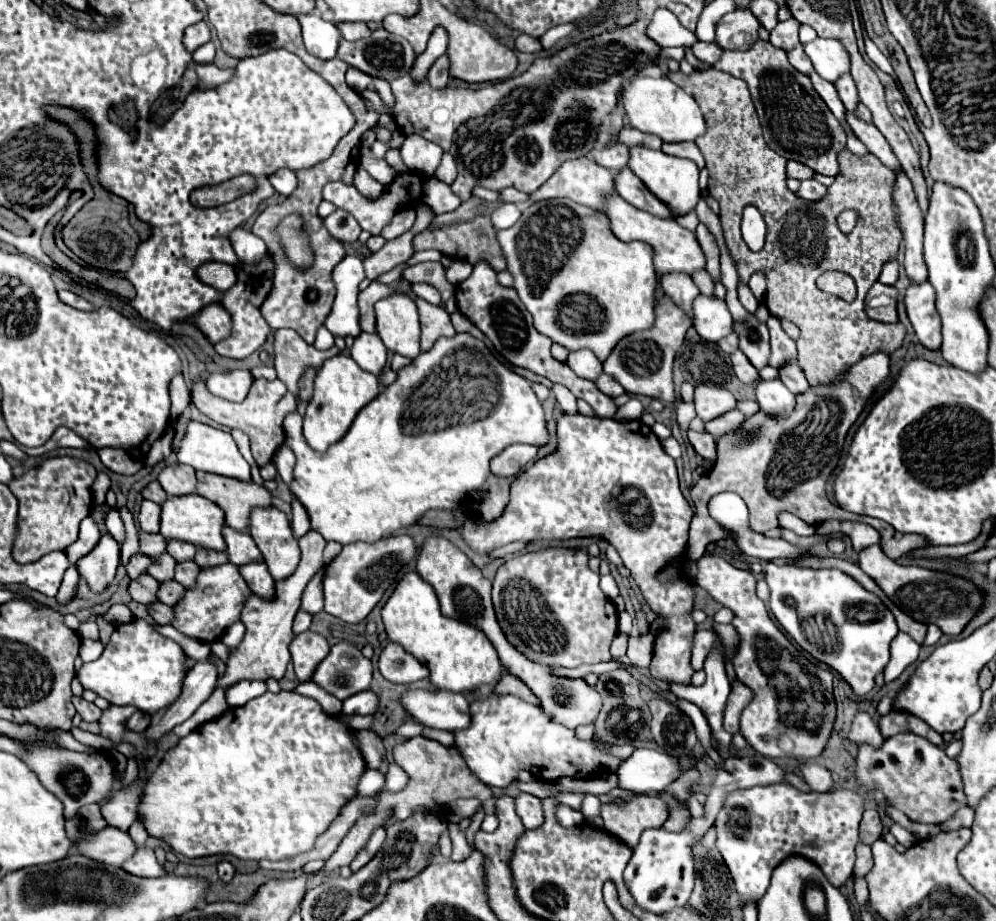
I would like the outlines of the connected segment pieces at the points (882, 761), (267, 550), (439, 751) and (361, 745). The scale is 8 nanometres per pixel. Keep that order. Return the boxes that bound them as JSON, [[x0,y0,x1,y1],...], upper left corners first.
[[854,733,966,825],[248,507,300,581],[320,737,492,873],[354,729,385,769]]

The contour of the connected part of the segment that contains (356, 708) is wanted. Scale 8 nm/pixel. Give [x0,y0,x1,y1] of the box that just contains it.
[342,691,378,715]

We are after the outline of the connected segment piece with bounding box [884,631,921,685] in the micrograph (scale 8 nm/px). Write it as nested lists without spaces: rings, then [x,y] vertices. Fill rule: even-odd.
[[[899,631],[890,647],[890,661],[884,670],[885,685],[901,675],[905,668],[915,662],[921,646],[908,634]]]

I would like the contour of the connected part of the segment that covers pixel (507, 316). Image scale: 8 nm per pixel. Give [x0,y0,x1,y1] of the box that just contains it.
[456,261,618,417]

